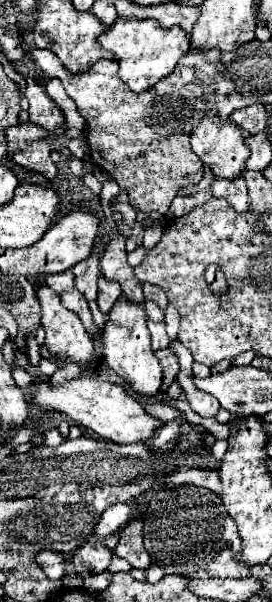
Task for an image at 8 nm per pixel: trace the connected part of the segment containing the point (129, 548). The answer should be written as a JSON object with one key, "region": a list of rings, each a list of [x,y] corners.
{"region":[[[140,518],[130,520],[130,524],[120,532],[120,540],[118,546],[114,548],[114,554],[128,560],[132,564],[132,568],[138,568],[142,572],[146,572],[152,564],[148,552],[144,550],[142,544],[142,522]]]}

